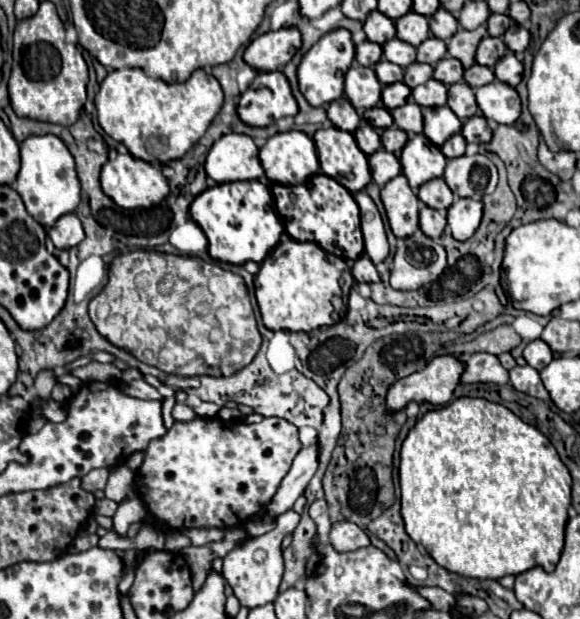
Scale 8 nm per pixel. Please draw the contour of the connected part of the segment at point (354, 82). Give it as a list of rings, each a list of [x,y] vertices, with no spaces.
[[[353,64],[345,74],[345,96],[357,110],[367,110],[379,104],[383,86],[379,84],[373,68]]]

